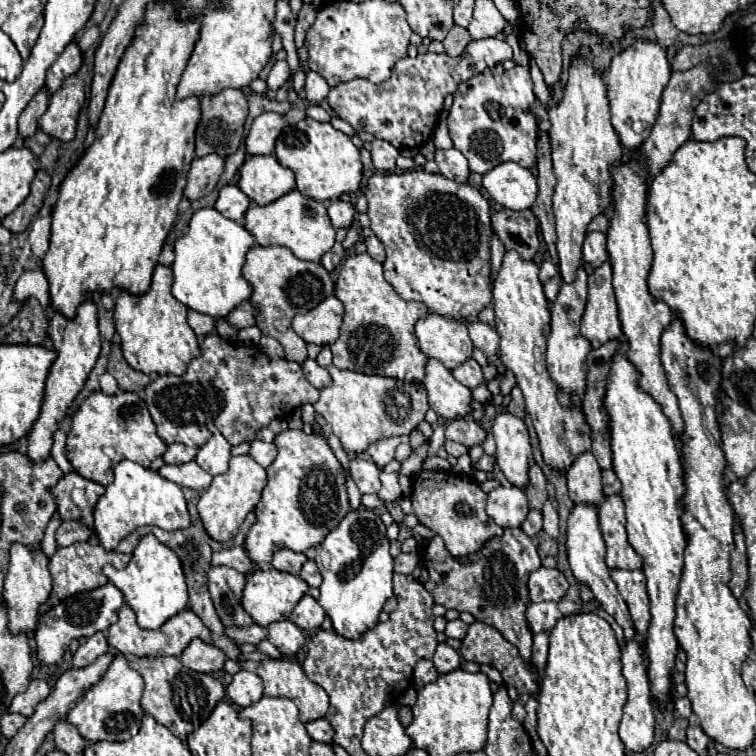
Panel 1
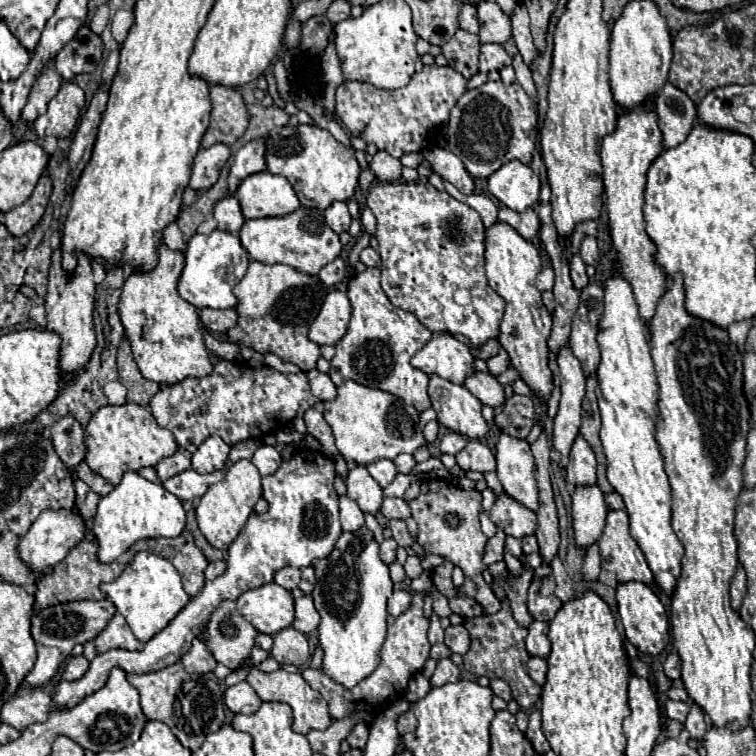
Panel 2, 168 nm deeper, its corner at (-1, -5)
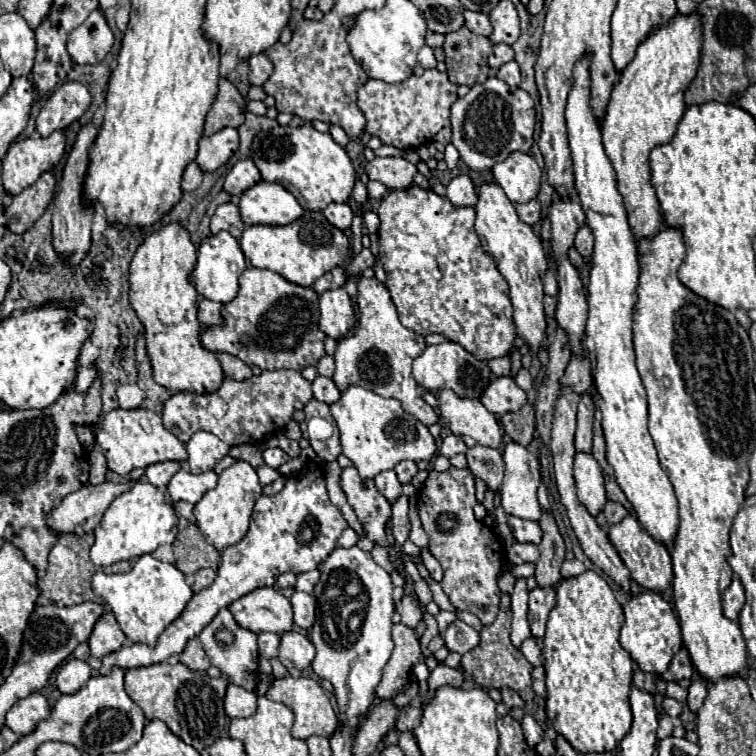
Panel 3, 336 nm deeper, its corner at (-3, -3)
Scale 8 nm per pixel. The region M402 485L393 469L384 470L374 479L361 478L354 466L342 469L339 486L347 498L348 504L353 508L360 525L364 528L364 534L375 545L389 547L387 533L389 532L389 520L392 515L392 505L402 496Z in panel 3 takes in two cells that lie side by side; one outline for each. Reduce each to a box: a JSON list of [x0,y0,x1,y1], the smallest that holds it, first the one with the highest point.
[[339,465,392,547],[374,469,403,505]]

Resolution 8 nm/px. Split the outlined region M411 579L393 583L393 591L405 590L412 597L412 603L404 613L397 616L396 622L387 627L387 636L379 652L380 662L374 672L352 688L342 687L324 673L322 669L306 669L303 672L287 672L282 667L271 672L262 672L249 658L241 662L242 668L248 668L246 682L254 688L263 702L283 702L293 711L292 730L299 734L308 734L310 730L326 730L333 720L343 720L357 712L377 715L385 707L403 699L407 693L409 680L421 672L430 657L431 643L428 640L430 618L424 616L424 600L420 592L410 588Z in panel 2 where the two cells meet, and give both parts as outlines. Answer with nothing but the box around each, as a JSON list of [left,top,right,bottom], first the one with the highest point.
[[301,578,431,720],[241,658,333,734]]

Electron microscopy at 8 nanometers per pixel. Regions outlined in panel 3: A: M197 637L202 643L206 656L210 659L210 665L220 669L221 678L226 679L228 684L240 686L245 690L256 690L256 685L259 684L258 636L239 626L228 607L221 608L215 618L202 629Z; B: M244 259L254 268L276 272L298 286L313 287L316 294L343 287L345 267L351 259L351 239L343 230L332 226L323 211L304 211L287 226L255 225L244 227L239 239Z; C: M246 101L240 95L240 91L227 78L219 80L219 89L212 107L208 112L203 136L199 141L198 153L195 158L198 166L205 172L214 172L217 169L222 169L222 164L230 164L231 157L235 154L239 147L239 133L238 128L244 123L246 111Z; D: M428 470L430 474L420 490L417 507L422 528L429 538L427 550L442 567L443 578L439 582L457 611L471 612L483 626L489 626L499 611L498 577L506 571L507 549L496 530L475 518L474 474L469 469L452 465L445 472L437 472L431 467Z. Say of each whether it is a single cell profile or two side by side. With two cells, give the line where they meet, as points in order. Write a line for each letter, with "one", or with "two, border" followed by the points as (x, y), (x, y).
A: one
B: two, border (344, 267), (339, 265), (332, 267), (313, 286)
C: two, border (237, 129), (226, 126), (210, 135), (203, 135)
D: one

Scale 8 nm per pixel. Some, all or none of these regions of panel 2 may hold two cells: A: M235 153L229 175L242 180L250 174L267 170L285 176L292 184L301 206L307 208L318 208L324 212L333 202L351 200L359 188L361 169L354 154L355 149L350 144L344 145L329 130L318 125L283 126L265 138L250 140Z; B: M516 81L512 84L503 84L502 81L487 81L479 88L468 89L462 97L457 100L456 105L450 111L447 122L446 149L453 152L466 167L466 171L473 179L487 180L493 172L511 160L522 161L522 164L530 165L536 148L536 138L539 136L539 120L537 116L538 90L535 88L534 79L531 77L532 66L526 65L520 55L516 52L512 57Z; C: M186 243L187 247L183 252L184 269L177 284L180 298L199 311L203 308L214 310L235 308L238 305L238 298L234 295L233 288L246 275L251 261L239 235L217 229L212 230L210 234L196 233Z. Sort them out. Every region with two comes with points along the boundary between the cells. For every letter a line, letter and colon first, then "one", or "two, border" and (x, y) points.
A: two, border (264, 138), (265, 167), (267, 169)
B: two, border (516, 80), (526, 94), (536, 107)
C: one

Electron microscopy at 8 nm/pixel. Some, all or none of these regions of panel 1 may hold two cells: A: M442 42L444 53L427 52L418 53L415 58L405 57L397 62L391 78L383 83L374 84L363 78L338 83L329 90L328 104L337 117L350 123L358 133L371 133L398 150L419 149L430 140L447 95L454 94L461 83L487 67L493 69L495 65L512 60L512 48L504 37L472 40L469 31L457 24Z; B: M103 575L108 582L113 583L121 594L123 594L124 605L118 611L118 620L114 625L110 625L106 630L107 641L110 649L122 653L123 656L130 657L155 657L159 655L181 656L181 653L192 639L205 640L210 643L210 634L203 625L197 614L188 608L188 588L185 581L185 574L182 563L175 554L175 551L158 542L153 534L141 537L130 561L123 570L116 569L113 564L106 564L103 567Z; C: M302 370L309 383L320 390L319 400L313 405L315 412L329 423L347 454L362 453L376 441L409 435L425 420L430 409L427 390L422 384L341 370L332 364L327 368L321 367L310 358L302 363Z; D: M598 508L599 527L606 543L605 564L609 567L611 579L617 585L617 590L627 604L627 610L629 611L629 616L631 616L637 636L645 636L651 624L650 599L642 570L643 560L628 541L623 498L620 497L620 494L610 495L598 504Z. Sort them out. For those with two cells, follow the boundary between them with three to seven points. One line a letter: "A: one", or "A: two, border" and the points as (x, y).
A: two, border (471, 39), (464, 51), (457, 56), (453, 57), (444, 52)
B: two, border (124, 604), (133, 611), (136, 622), (145, 629), (156, 628), (171, 616), (187, 608)
C: two, border (326, 368), (331, 378), (331, 384), (324, 386), (320, 390)
D: two, border (610, 570), (612, 568), (641, 570)

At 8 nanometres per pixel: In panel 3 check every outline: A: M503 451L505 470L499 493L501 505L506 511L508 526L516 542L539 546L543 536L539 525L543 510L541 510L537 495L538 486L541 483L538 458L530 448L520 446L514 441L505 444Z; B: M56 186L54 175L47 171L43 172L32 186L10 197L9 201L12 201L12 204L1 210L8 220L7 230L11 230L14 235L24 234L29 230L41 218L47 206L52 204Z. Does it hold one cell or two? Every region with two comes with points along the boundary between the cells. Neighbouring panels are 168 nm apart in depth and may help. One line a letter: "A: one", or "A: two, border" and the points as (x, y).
A: two, border (507, 515), (516, 515), (538, 522)
B: one

